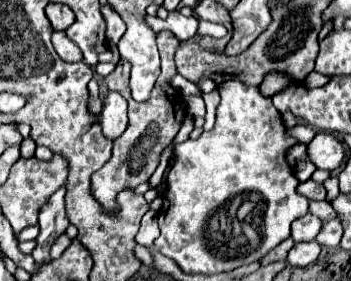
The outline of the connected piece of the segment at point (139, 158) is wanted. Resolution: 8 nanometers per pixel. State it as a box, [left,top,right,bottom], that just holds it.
[91,30,185,202]

